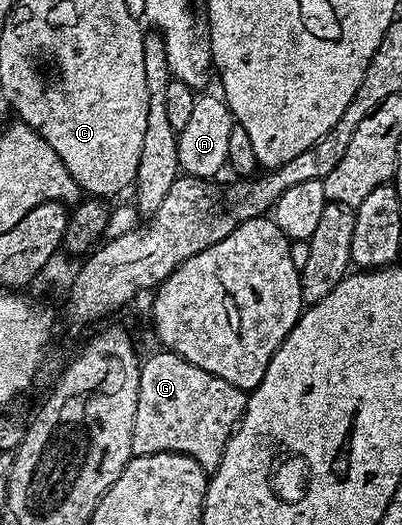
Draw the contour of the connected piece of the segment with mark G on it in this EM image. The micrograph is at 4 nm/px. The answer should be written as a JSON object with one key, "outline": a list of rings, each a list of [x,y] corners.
{"outline":[[[158,351],[139,365],[132,453],[185,454],[210,474],[221,462],[221,454],[225,454],[225,446],[243,416],[248,393],[225,378],[217,378],[217,374],[209,374],[209,370],[201,370],[201,366],[193,366],[176,352]]]}

